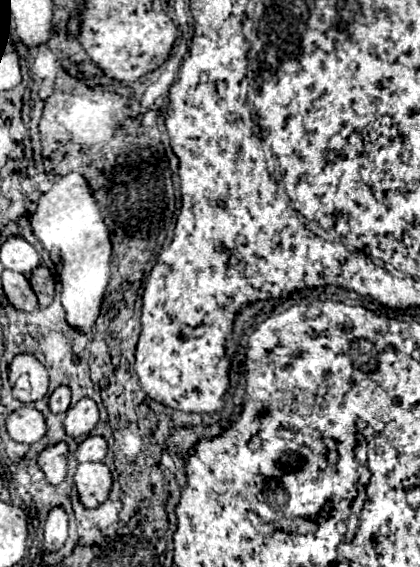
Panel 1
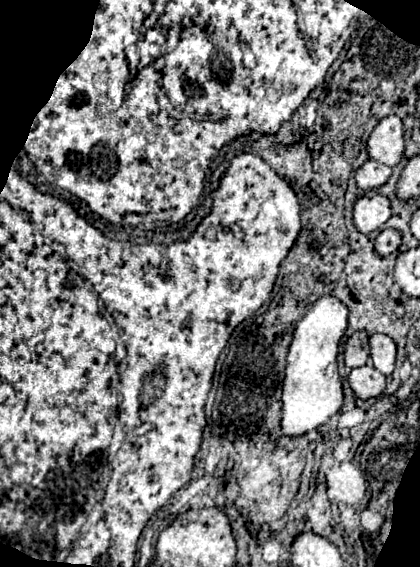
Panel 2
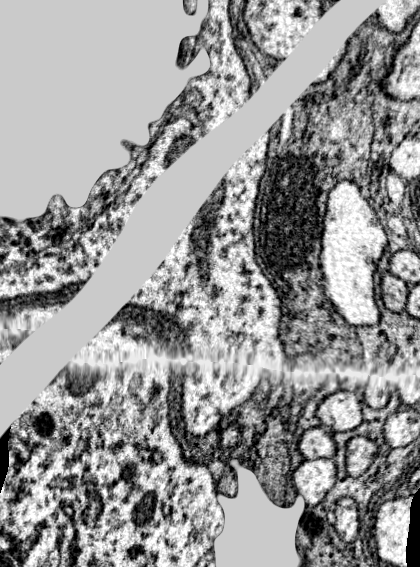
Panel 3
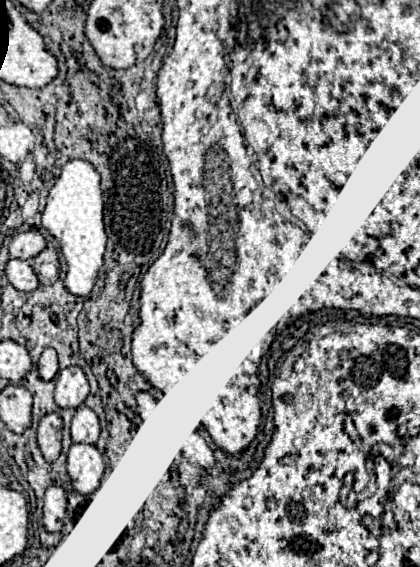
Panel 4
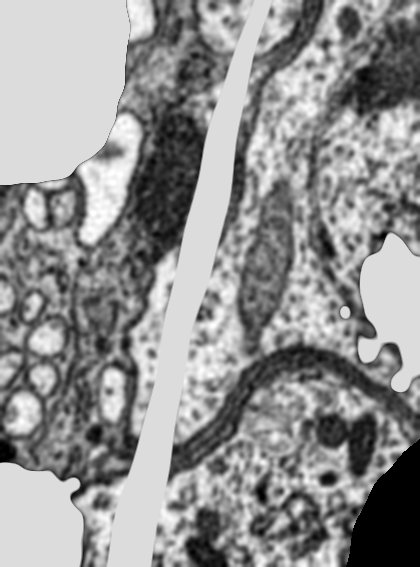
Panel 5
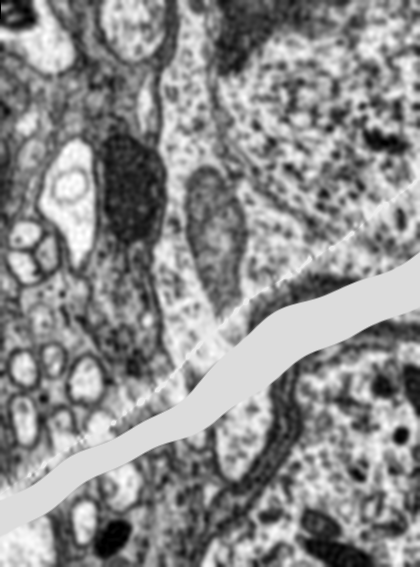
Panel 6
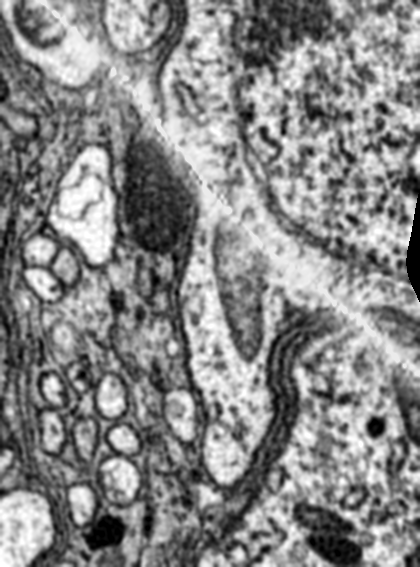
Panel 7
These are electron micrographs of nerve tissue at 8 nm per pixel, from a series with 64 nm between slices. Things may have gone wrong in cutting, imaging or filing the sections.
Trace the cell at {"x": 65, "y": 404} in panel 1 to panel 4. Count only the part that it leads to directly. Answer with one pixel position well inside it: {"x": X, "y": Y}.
{"x": 48, "y": 367}

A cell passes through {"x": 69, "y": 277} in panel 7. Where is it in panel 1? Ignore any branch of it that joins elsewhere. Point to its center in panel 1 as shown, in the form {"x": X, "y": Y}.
{"x": 42, "y": 282}

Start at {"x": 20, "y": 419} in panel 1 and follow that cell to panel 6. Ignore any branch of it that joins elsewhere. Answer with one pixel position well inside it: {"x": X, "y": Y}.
{"x": 25, "y": 418}

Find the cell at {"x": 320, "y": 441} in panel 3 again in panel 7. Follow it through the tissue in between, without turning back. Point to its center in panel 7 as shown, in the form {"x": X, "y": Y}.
{"x": 125, "y": 440}

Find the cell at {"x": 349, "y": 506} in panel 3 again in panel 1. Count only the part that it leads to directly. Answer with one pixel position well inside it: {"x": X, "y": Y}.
{"x": 57, "y": 528}

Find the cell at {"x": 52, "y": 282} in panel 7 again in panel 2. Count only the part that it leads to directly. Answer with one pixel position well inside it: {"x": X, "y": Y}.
{"x": 382, "y": 351}

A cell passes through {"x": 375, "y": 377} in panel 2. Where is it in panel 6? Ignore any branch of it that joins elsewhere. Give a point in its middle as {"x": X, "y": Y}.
{"x": 25, "y": 235}

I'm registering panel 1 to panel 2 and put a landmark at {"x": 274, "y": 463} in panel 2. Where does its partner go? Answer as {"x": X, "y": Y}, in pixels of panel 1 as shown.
{"x": 79, "y": 138}

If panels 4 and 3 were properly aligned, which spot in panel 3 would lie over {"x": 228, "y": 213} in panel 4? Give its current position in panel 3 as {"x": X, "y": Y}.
{"x": 197, "y": 236}

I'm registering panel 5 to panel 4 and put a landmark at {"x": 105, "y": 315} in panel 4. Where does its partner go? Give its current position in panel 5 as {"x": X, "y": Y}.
{"x": 103, "y": 285}

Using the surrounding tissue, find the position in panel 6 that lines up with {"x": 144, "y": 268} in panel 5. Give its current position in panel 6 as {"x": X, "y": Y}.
{"x": 135, "y": 278}

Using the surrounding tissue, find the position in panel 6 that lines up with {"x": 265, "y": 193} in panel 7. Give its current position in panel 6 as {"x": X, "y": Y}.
{"x": 250, "y": 179}

